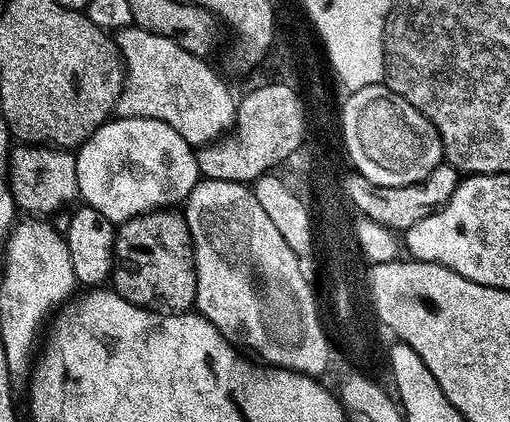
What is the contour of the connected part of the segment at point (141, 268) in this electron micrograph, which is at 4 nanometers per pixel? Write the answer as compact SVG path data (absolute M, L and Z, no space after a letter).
M158 210L146 212L120 223L115 234L114 268L109 280L114 291L129 302L140 304L142 308L162 310L167 314L188 311L195 303L197 274L195 273L195 247L191 241L186 215L179 210Z

